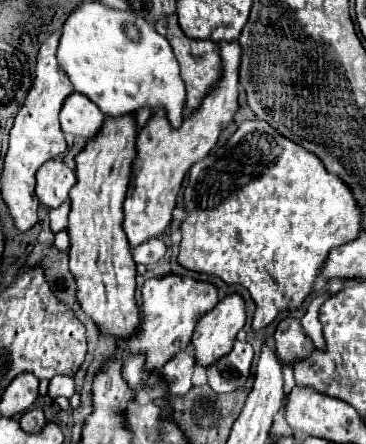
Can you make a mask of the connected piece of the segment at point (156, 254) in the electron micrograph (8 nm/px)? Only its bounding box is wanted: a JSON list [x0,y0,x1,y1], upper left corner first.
[135,238,167,264]

